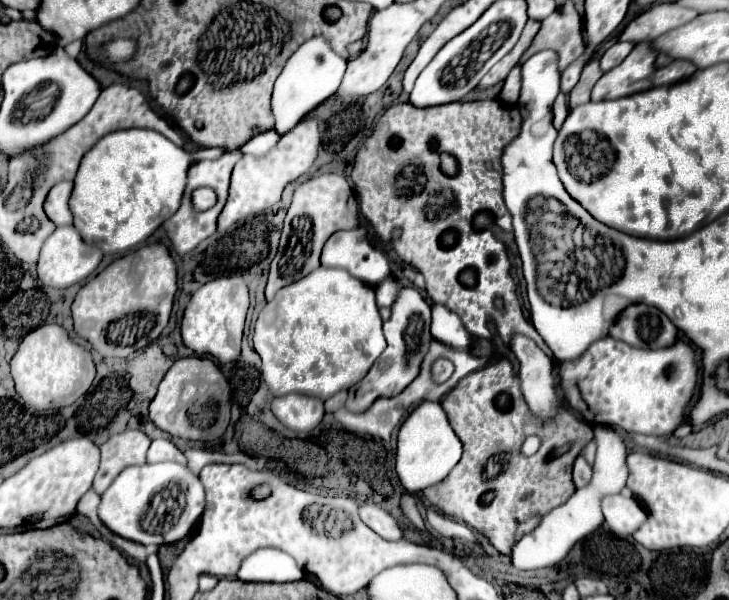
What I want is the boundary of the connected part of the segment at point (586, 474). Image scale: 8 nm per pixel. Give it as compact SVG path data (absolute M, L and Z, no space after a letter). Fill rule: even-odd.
M583 455L577 457L575 461L575 467L573 467L573 481L575 481L575 487L585 487L585 483L589 483L593 477L593 467L585 461Z

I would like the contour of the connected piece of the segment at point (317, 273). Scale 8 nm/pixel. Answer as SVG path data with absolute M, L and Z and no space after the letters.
M319 267L301 281L287 285L281 289L271 303L263 307L253 331L255 351L263 359L263 379L269 391L277 395L303 393L319 399L327 399L331 395L315 395L315 393L339 393L343 389L353 387L359 379L365 377L373 361L385 349L385 337L381 331L381 317L375 305L373 287L357 281L343 269Z

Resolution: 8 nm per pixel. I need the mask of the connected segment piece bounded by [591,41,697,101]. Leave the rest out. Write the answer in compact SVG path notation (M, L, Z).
M649 41L637 43L635 49L625 57L625 61L621 65L603 73L603 77L595 83L595 87L591 91L591 101L621 99L625 95L633 95L637 91L647 91L647 89L653 89L653 87L659 87L659 85L673 85L673 83L679 83L679 81L691 77L697 69L691 61L683 61L683 59L671 61L665 67L655 67L655 57L657 57L657 51L653 47L649 47Z

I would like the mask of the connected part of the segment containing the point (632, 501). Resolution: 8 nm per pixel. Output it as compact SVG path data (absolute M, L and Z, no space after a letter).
M621 493L603 497L601 509L611 531L621 539L633 535L647 521L647 509L635 497L623 497Z

